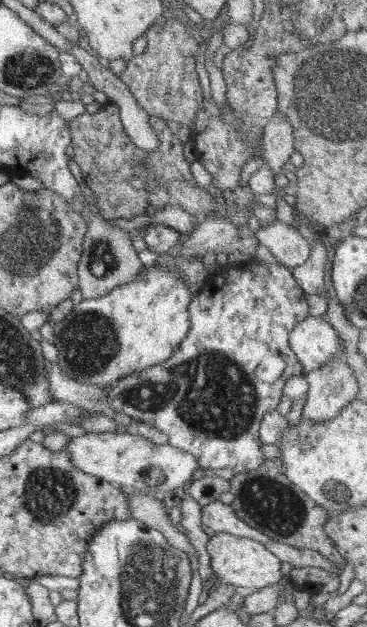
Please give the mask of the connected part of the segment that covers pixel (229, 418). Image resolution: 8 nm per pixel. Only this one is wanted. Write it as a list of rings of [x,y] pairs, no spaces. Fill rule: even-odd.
[[[253,256],[250,260],[240,259],[225,260],[221,271],[212,273],[206,283],[199,290],[198,296],[194,297],[189,304],[189,315],[191,318],[191,327],[188,329],[187,335],[180,342],[176,352],[172,354],[172,358],[168,358],[164,363],[148,367],[133,372],[131,375],[123,376],[117,383],[110,385],[104,389],[105,404],[112,410],[112,413],[122,412],[126,416],[131,416],[135,422],[144,422],[153,425],[168,436],[168,442],[171,447],[182,449],[196,457],[197,463],[202,468],[231,468],[236,473],[248,472],[256,470],[266,459],[262,453],[262,441],[260,441],[260,422],[262,416],[271,410],[278,410],[280,398],[283,395],[284,385],[288,383],[290,377],[295,374],[303,373],[303,364],[300,364],[296,354],[289,346],[289,336],[292,329],[301,321],[308,317],[309,304],[307,294],[301,291],[293,278],[292,271],[282,264],[266,264],[262,260]]]

